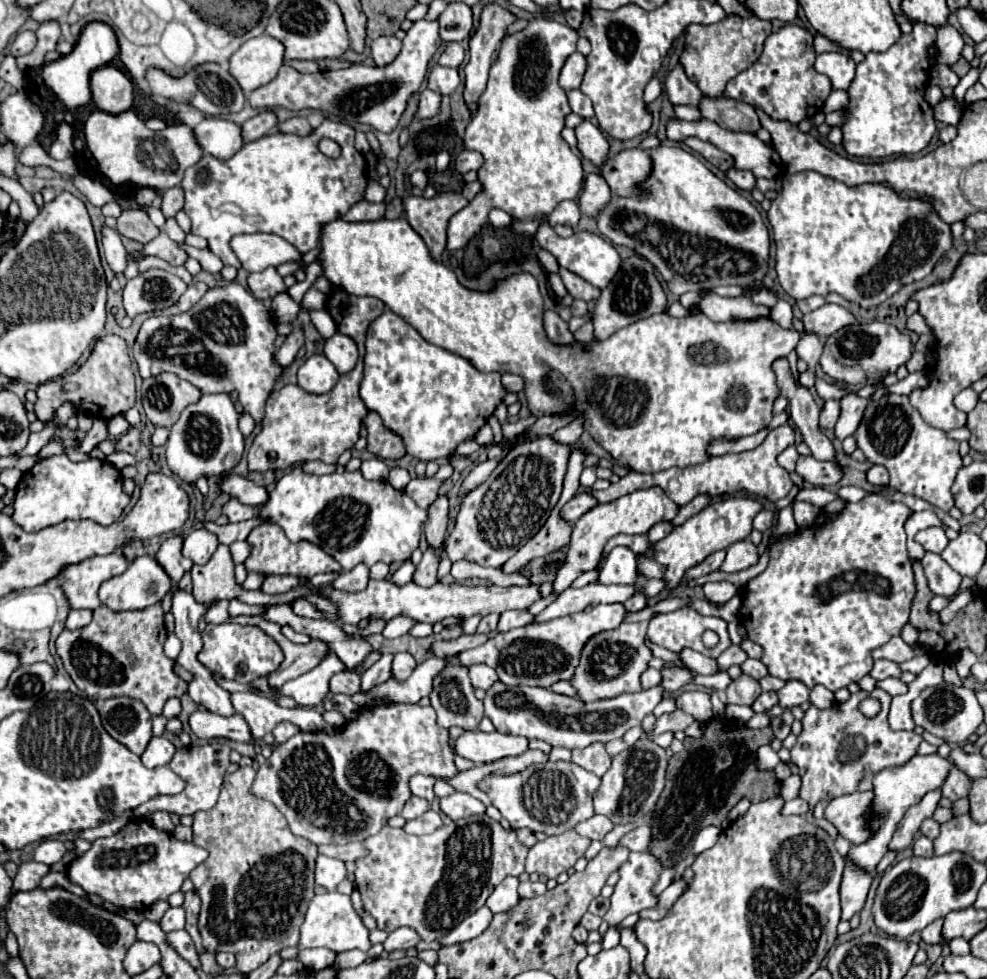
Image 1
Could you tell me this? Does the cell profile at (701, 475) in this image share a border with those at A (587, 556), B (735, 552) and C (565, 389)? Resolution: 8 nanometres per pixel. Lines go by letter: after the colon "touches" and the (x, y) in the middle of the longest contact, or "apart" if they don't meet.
A: touches (645, 488)
B: apart
C: touches (669, 467)

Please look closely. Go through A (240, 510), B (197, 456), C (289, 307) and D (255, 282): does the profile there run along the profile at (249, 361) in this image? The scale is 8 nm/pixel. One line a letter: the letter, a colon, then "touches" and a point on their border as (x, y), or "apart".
A: apart
B: touches (216, 393)
C: touches (270, 313)
D: touches (256, 297)

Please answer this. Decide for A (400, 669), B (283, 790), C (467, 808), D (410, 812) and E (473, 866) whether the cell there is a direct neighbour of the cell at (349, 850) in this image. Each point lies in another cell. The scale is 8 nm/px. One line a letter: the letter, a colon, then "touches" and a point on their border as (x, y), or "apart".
A: apart
B: touches (340, 844)
C: apart
D: apart
E: touches (363, 853)

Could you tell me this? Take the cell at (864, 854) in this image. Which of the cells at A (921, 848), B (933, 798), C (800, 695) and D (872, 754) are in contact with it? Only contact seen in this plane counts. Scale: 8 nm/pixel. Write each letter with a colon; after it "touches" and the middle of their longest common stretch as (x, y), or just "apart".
A: apart
B: touches (906, 811)
C: apart
D: touches (894, 766)

